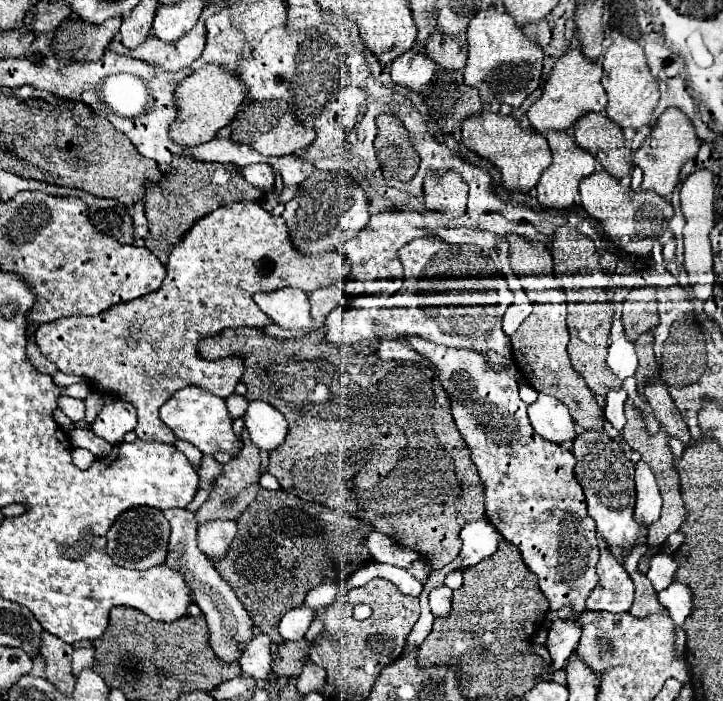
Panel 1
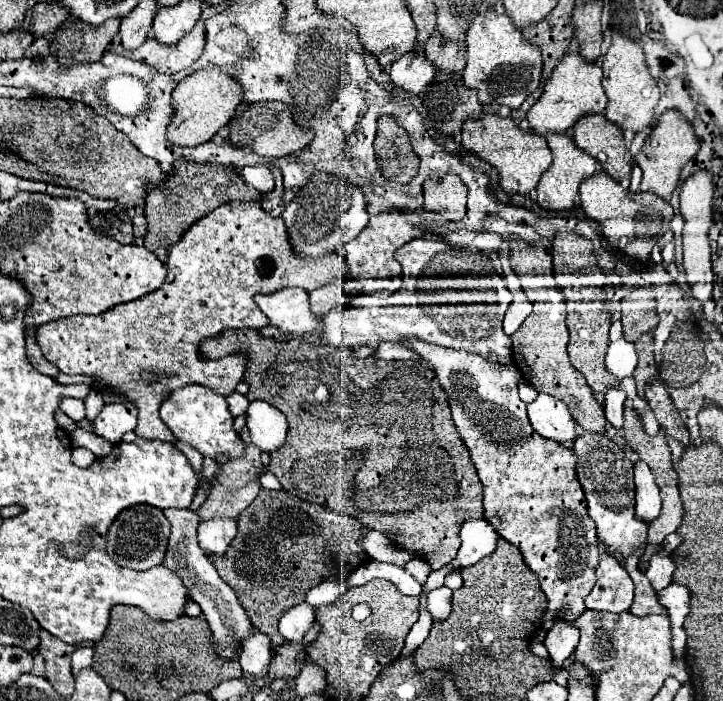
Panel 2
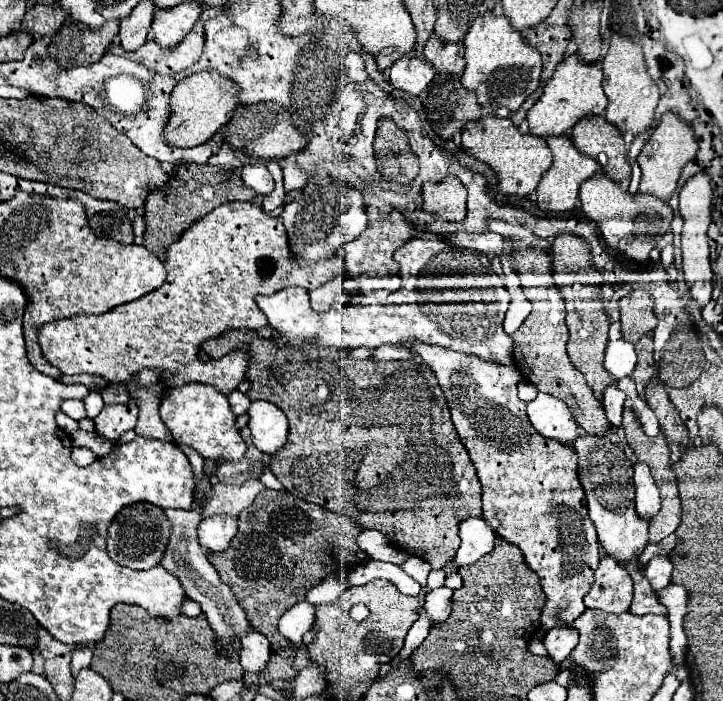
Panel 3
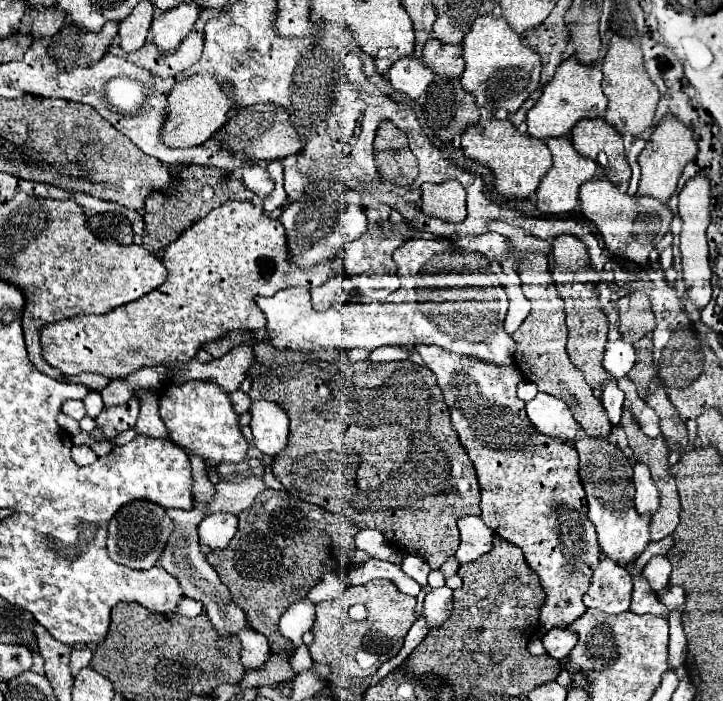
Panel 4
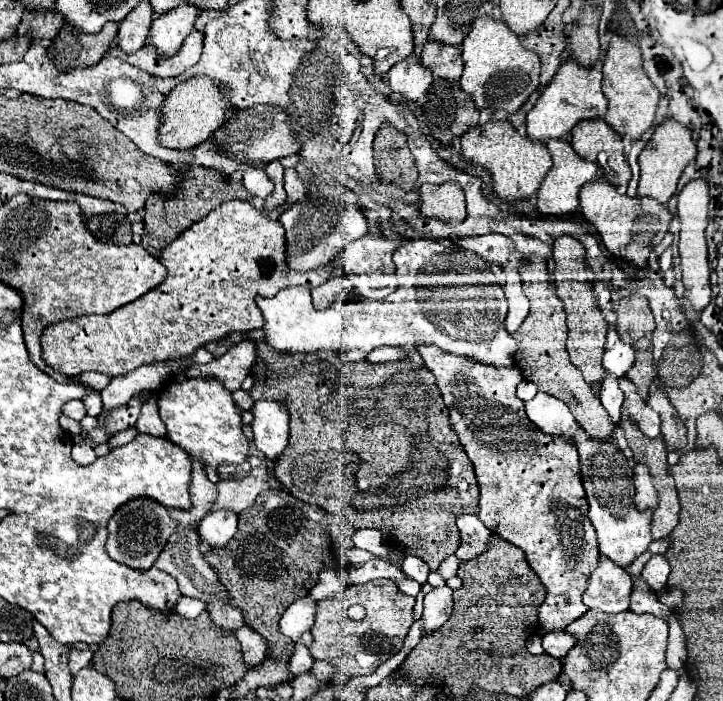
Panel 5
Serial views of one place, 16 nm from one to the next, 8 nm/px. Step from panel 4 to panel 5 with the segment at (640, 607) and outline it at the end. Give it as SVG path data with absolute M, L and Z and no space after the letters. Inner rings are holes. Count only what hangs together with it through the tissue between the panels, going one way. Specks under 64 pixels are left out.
M642 576L634 578L634 592L632 592L630 610L636 612L636 614L650 612L650 614L660 616L660 618L664 618L664 620L670 616L668 606L664 606L664 604L658 600L658 596L648 588L648 584L644 582Z

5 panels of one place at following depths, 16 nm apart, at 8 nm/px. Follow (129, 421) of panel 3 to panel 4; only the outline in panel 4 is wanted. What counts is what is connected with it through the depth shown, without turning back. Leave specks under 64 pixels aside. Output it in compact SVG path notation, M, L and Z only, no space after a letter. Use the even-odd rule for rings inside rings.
M132 398L124 408L122 406L110 406L104 408L100 412L100 416L96 418L96 428L108 438L116 438L120 432L130 430L136 426L136 418L138 418L138 410L140 404L136 398Z

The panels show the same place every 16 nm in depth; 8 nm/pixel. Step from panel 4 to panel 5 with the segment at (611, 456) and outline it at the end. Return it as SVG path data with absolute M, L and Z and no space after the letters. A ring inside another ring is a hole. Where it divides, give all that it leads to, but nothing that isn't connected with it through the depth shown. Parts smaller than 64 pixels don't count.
M586 438L576 442L580 454L580 476L588 498L588 518L596 528L600 554L614 560L618 566L630 566L640 554L644 554L652 542L650 522L652 512L638 512L634 504L632 462L622 454L618 446L606 440Z

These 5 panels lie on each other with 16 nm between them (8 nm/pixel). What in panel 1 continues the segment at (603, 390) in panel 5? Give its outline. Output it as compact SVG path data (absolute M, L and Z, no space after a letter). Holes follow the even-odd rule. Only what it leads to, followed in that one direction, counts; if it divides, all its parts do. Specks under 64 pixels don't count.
M624 390L608 392L604 414L606 414L606 420L608 420L616 430L622 430L624 424L626 424L626 416L624 416L624 402L626 402L626 392L624 392Z

